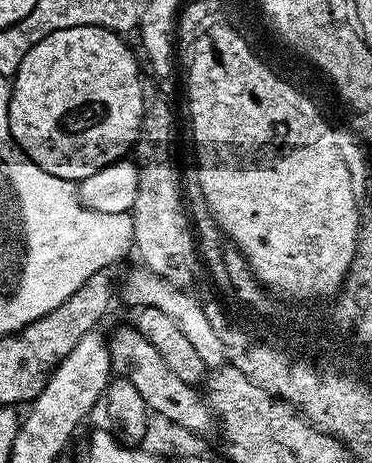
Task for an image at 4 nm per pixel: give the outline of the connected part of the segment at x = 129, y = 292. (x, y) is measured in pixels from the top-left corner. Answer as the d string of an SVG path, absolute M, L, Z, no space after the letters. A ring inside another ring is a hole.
M136 267L137 269L128 273L125 283L120 284L119 297L134 309L142 309L147 306L155 306L157 310L166 312L171 319L175 319L179 329L183 335L193 344L195 351L201 356L205 367L208 370L214 370L226 364L225 348L219 335L212 330L212 326L207 318L202 300L195 298L187 293L184 288L175 286L167 280L163 280L161 276L155 275L154 272L144 267Z

